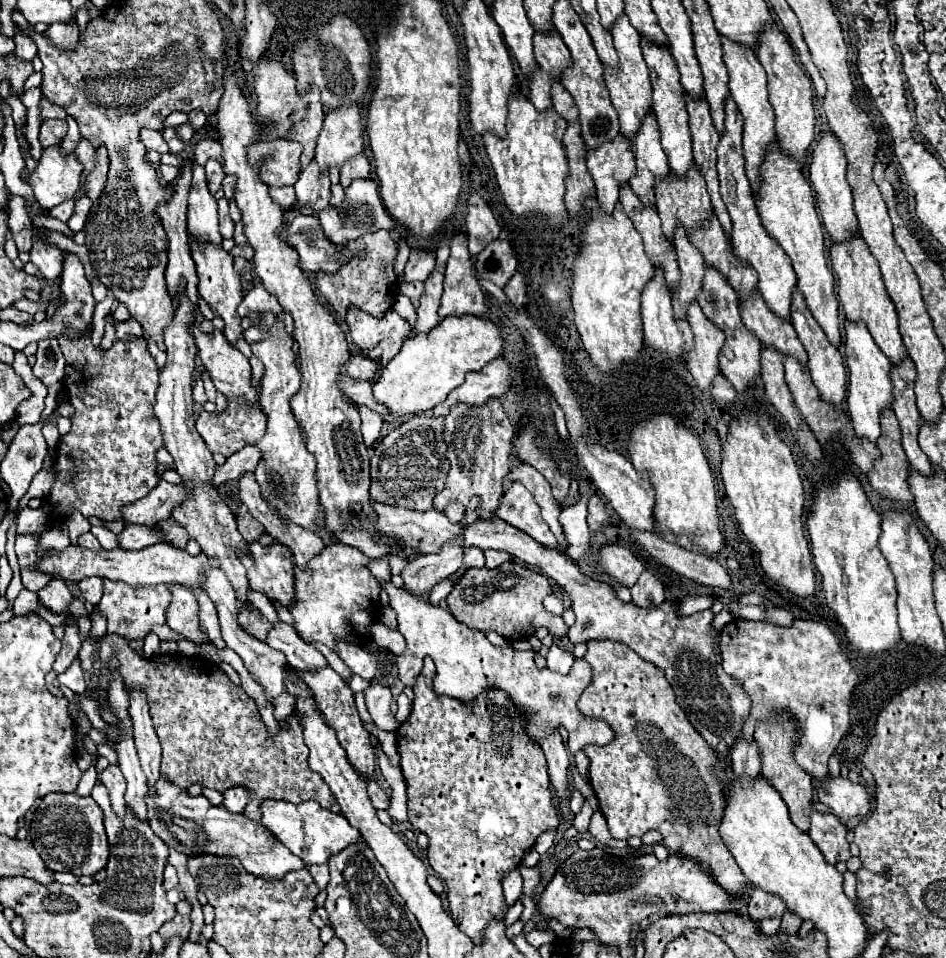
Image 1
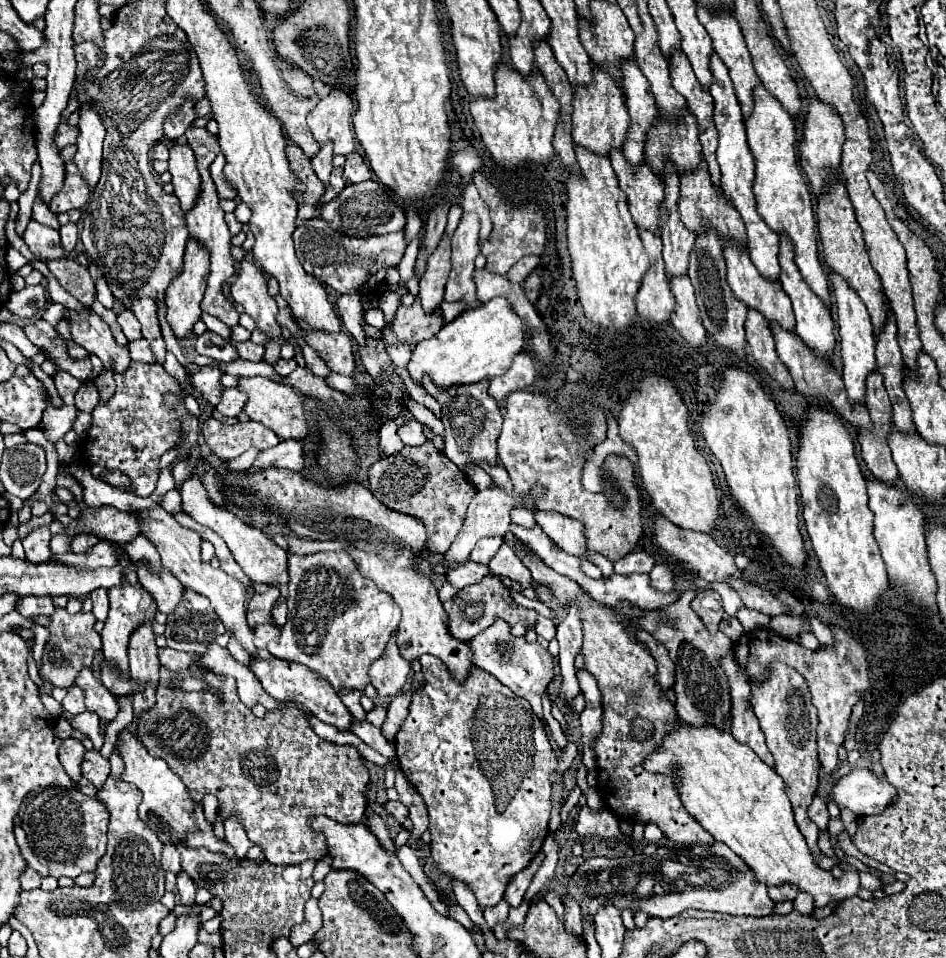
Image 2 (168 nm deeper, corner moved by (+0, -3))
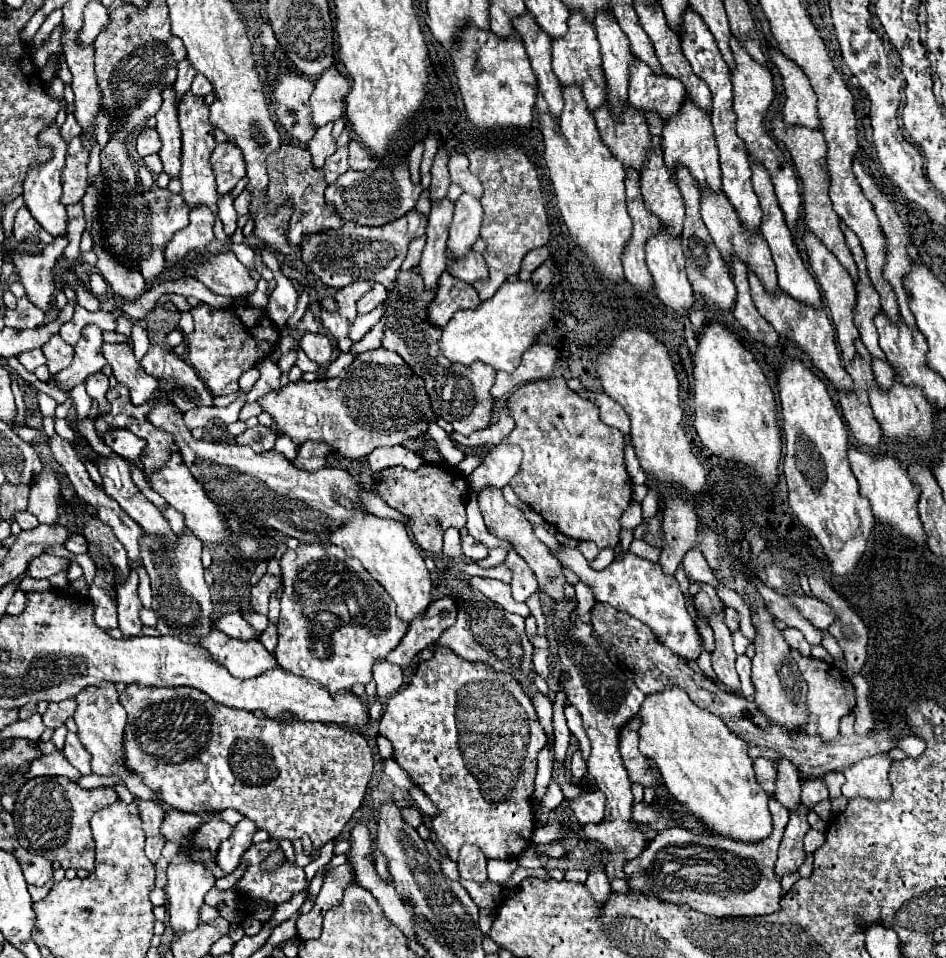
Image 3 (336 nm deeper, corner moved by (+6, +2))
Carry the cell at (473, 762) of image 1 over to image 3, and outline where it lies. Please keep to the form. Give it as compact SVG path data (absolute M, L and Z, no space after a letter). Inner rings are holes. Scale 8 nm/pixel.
M437 649L435 655L429 661L421 661L417 665L417 671L411 679L411 683L397 691L395 695L389 697L385 711L381 715L379 721L379 733L385 735L391 743L393 743L393 759L407 771L407 775L411 777L411 781L433 801L433 805L439 809L437 815L431 817L431 827L435 833L435 839L439 843L439 847L445 849L447 857L451 861L457 861L459 851L465 843L477 845L487 859L517 859L527 845L533 843L533 833L535 833L535 809L533 809L533 791L535 791L535 771L537 771L537 751L547 743L547 735L543 731L543 727L539 725L535 707L531 703L531 699L525 695L523 687L513 681L511 677L507 677L507 673L497 673L493 669L489 669L489 665L481 665L481 663L469 663L453 653L449 653L449 649Z

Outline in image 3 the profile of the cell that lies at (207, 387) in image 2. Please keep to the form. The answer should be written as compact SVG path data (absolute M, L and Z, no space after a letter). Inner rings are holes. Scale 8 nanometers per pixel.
M201 305L195 307L191 315L195 319L195 331L187 335L187 353L191 365L213 397L237 391L239 377L257 361L265 359L279 343L277 325L267 317L267 313L253 307L231 305L229 309L213 309L209 305Z

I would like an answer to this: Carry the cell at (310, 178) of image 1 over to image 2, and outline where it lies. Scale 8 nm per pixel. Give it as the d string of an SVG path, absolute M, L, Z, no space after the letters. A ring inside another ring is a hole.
M327 142L327 146L321 146L321 150L315 154L315 158L311 158L313 170L315 170L315 174L319 176L319 180L321 180L325 186L327 186L329 174L331 174L331 170L333 170L331 158L333 158L333 146L331 146L331 142Z

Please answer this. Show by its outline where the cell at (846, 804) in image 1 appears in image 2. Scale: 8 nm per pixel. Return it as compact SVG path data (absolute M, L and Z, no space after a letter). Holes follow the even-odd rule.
M853 768L833 786L833 800L857 816L883 812L895 798L897 790L869 768Z

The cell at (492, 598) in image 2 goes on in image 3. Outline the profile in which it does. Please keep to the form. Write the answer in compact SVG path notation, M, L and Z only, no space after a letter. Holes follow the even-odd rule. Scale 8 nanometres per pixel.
M441 597L429 605L425 611L425 621L411 621L401 643L387 655L389 661L409 667L413 655L421 653L427 645L437 641L445 629L449 629L457 619L457 601L453 597Z

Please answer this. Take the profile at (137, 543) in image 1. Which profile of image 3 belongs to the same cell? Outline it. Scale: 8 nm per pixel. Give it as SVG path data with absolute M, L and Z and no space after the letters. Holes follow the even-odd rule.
M45 555L45 557L35 557L29 563L29 577L35 579L43 579L43 577L53 577L57 573L63 573L69 569L73 561L69 557L59 557L59 555Z

